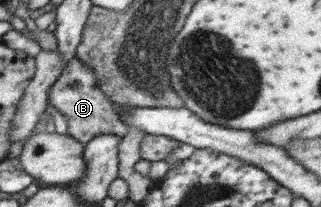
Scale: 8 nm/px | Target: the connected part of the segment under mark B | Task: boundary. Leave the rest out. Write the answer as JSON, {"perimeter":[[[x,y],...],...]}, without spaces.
{"perimeter":[[[80,58],[73,59],[62,69],[59,78],[48,89],[48,101],[63,116],[67,123],[67,134],[86,144],[99,133],[125,135],[126,127],[119,116],[118,109],[109,98],[105,97],[97,87],[95,73]]]}

